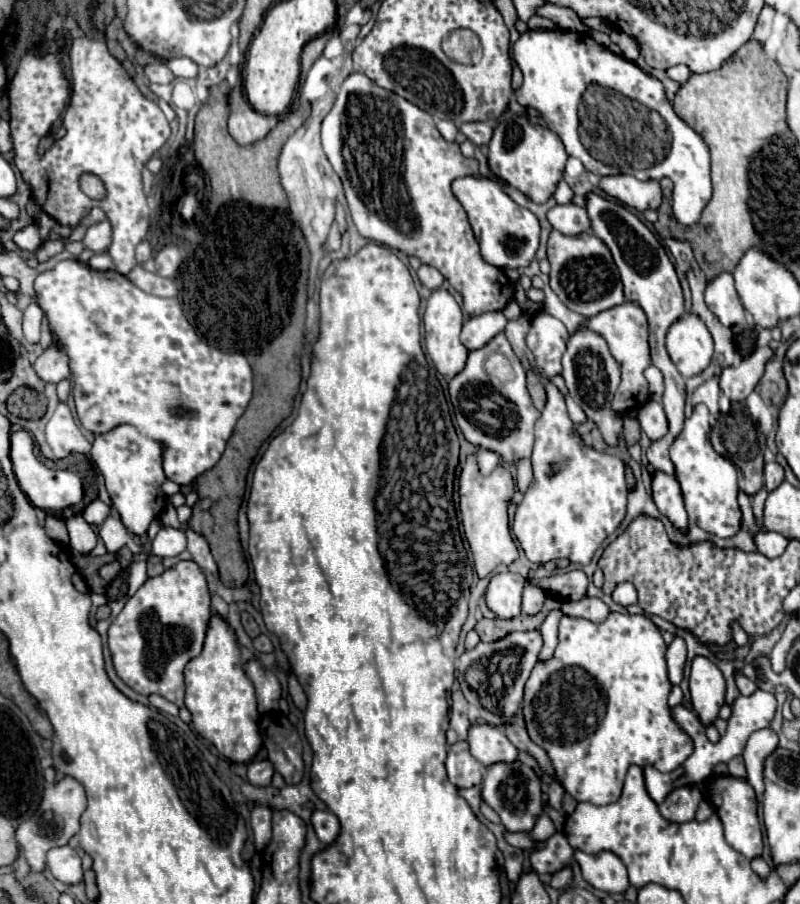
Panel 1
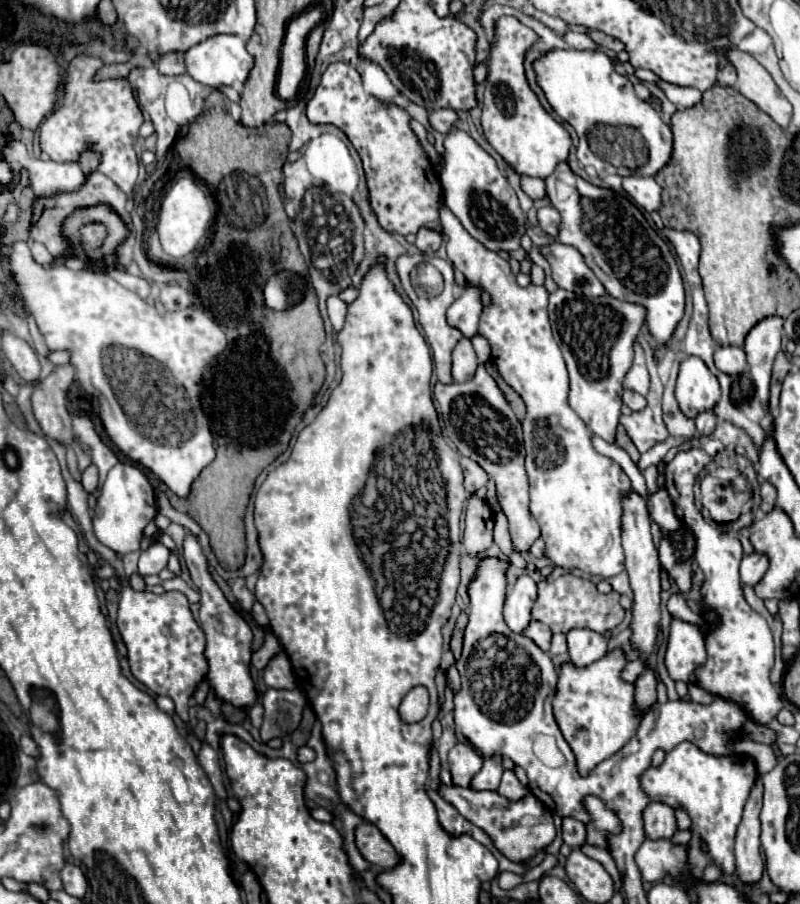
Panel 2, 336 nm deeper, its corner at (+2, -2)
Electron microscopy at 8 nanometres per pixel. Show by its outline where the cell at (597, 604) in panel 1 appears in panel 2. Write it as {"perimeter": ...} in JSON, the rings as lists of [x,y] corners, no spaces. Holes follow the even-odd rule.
{"perimeter":[[[571,629],[567,633],[569,657],[575,665],[585,667],[607,653],[607,639],[591,629]]]}

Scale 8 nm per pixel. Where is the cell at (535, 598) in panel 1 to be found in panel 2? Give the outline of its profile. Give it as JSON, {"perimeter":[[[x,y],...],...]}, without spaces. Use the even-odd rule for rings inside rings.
{"perimeter":[[[531,621],[529,627],[523,631],[525,637],[533,639],[543,651],[549,651],[549,643],[551,643],[551,629],[547,625],[543,625],[541,621]]]}

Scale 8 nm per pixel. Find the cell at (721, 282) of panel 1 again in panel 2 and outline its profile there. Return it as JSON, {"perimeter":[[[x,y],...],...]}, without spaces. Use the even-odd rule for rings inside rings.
{"perimeter":[[[737,345],[719,347],[715,351],[715,365],[723,373],[739,375],[739,373],[747,371],[747,355],[745,355],[743,347],[737,347]]]}

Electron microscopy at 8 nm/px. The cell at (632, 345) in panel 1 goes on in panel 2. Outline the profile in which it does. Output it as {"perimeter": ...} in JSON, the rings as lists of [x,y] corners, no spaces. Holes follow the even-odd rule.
{"perimeter":[[[635,343],[635,359],[633,359],[629,373],[625,375],[623,389],[635,391],[635,393],[641,393],[641,395],[647,395],[647,391],[649,391],[649,373],[647,373],[647,367],[645,367],[643,347],[639,343]]]}

